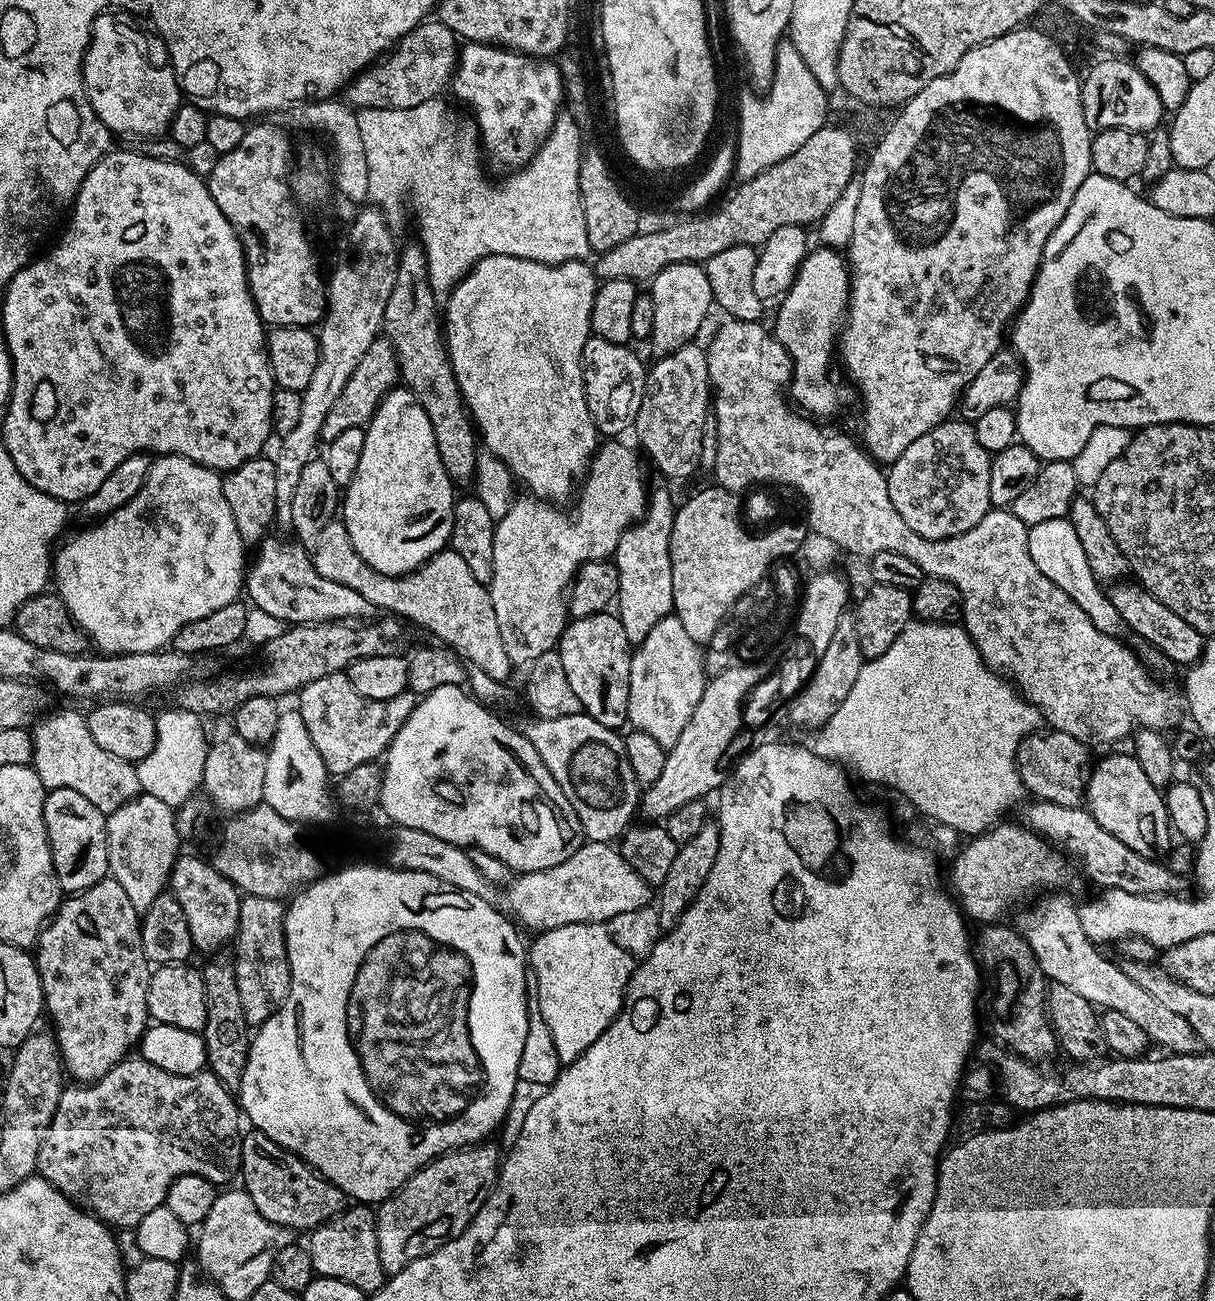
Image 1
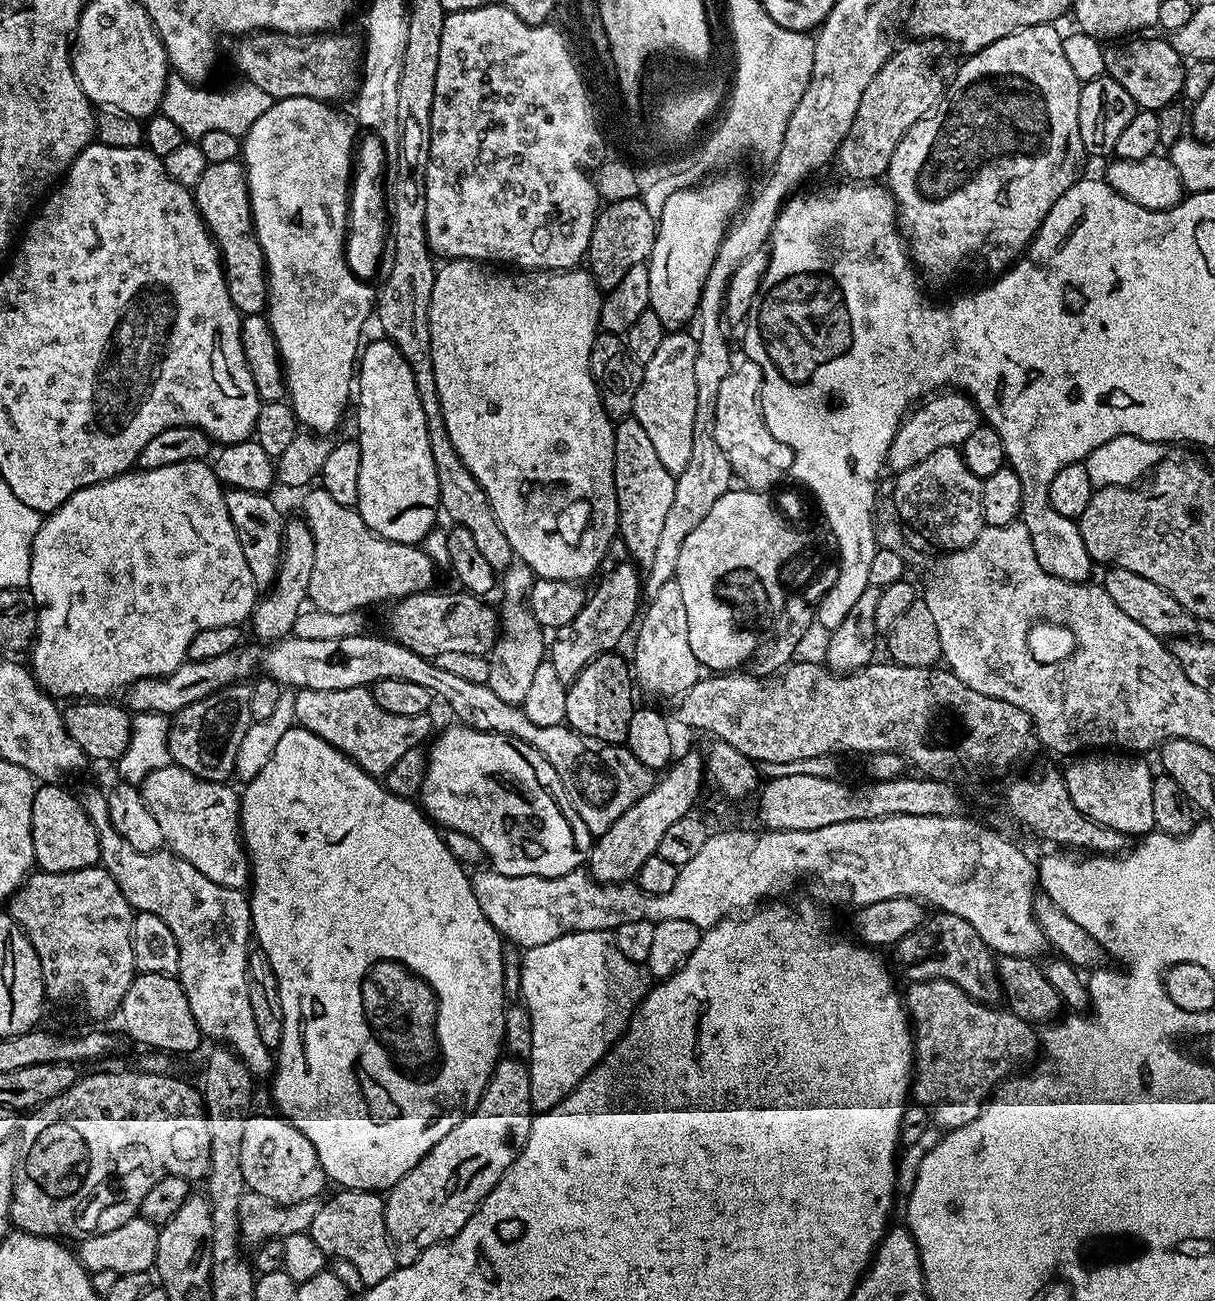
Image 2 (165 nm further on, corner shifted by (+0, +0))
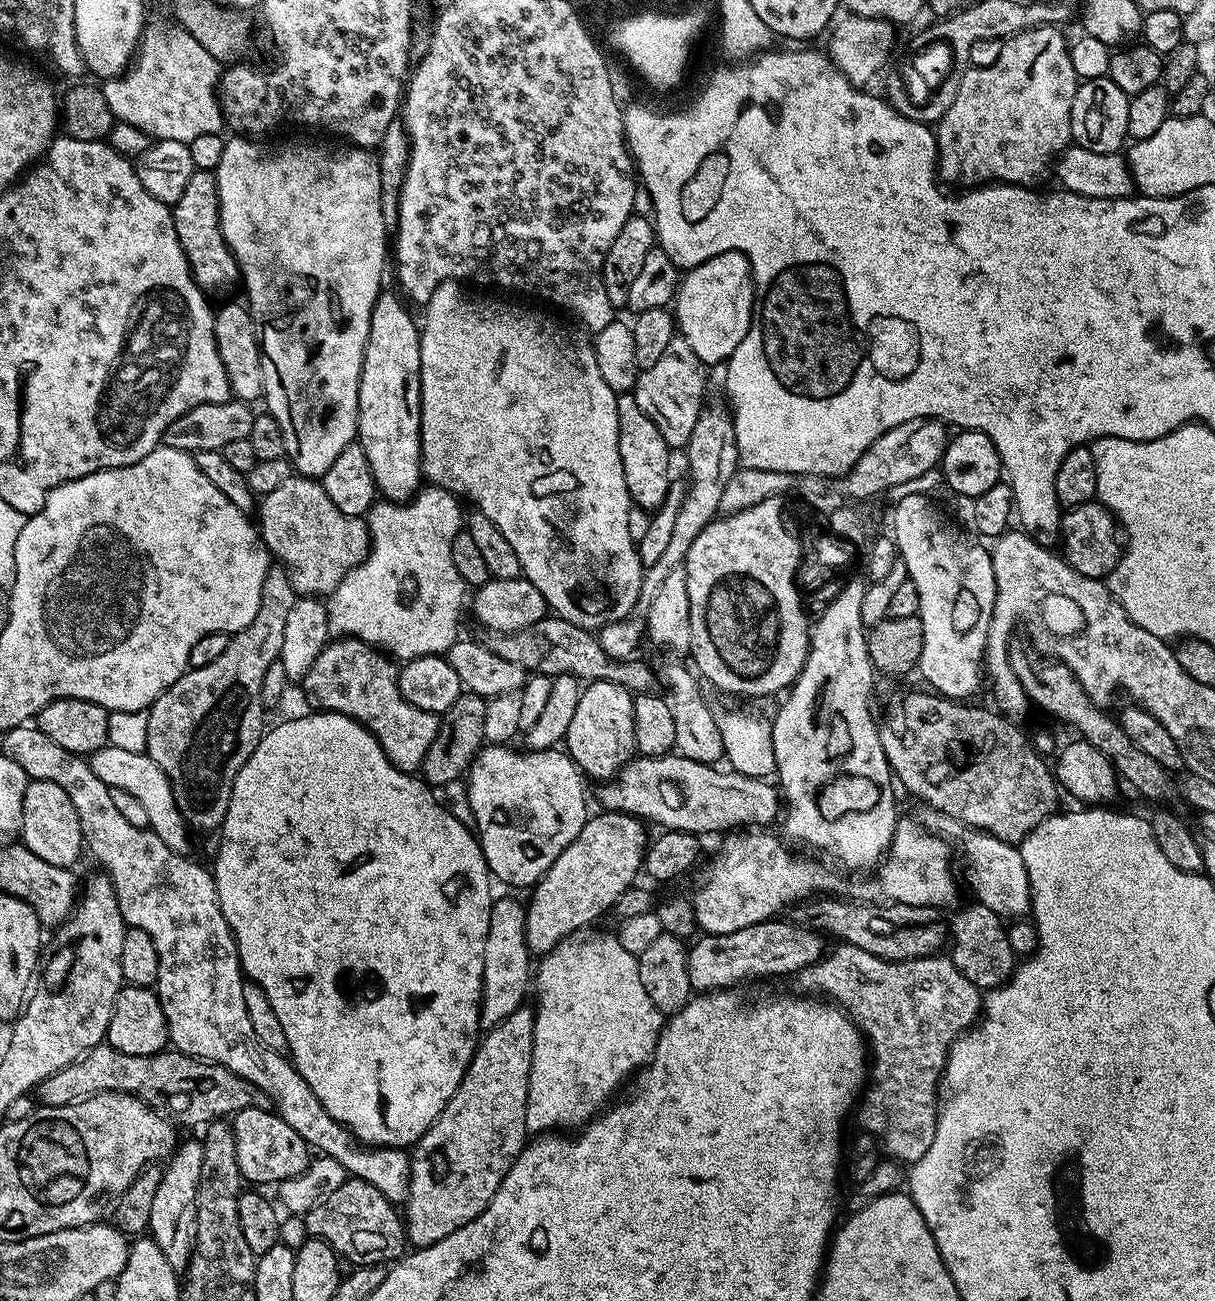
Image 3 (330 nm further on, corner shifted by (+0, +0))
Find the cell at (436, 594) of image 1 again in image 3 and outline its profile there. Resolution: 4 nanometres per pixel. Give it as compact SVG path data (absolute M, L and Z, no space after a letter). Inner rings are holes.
M294 474L286 478L276 490L271 490L259 501L260 522L258 531L264 541L265 548L288 572L290 582L294 586L297 597L327 597L368 556L370 541L367 523L361 517L347 516L330 502L330 494L326 494L323 483L319 479L303 474Z

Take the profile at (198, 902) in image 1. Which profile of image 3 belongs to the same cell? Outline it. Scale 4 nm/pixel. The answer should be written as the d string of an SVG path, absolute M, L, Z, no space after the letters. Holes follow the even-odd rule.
M17 726L9 728L3 733L3 755L8 756L22 770L26 770L29 780L45 780L62 786L66 794L70 794L70 802L74 802L74 810L78 810L78 822L82 822L84 843L87 851L96 855L103 871L112 881L120 913L125 925L138 930L146 930L150 938L154 938L154 946L160 955L158 978L154 991L160 998L160 1004L166 1014L168 1023L168 1038L174 1045L175 1051L185 1052L187 1056L197 1056L200 1060L209 1060L215 1064L226 1066L234 1074L246 1078L258 1090L270 1098L277 1116L281 1116L288 1123L289 1129L296 1132L321 1156L334 1158L344 1167L349 1177L370 1182L387 1200L400 1202L408 1194L408 1169L410 1156L407 1151L396 1146L365 1146L357 1137L352 1135L352 1129L339 1124L326 1110L326 1106L319 1096L310 1090L310 1086L300 1077L300 1071L285 1053L270 1050L254 1034L254 1026L250 1026L250 1014L246 1014L246 998L244 986L246 977L240 966L240 955L232 927L226 922L222 914L222 906L216 889L216 878L200 864L195 864L184 854L172 851L158 834L138 826L130 826L126 818L114 807L110 799L112 789L98 774L94 774L91 763L83 756L77 756L70 750L62 750L58 742L46 738L42 730L35 726Z

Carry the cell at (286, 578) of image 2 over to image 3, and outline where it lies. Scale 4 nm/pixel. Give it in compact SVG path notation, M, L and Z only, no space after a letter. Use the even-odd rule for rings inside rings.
M269 567L266 582L262 582L262 602L250 626L235 633L226 650L210 666L189 668L182 673L178 682L171 684L147 709L146 754L162 766L173 785L179 786L182 792L184 787L188 797L185 800L183 797L182 808L190 814L193 829L216 830L223 825L238 770L254 754L266 731L266 709L260 701L262 677L270 665L279 661L286 621L296 599L286 569Z

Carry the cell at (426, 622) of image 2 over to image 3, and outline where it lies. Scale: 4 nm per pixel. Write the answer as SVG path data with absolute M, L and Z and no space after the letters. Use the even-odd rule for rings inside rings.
M549 614L544 619L534 622L534 626L526 626L526 630L517 632L488 632L486 643L494 654L506 658L510 662L518 662L532 674L555 677L558 675L574 675L581 682L605 680L620 684L633 694L653 691L658 684L658 672L641 658L619 660L610 658L606 650L602 650L599 635L595 631L578 626L574 622L564 620L561 616Z

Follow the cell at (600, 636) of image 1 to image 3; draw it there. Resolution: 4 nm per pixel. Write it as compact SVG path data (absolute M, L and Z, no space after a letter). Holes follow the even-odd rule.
M591 681L578 698L578 708L574 710L566 737L566 751L585 777L593 776L596 782L603 782L617 776L637 755L633 693L614 682Z

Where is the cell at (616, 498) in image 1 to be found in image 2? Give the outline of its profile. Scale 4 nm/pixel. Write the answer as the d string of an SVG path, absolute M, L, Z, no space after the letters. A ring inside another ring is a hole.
M513 563L502 576L502 592L504 588L504 605L499 605L500 626L496 644L490 653L488 665L490 678L487 684L498 698L517 706L523 705L534 673L546 658L546 636L539 622L528 608L528 592L532 589L534 574L524 564Z

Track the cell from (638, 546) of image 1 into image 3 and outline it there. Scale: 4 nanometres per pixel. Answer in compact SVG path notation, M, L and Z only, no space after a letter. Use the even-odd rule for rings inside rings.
M617 395L618 406L618 454L622 458L622 474L626 478L626 486L631 503L637 509L655 510L667 496L670 483L668 476L668 443L658 434L658 426L646 416L642 406L638 406L635 395Z

